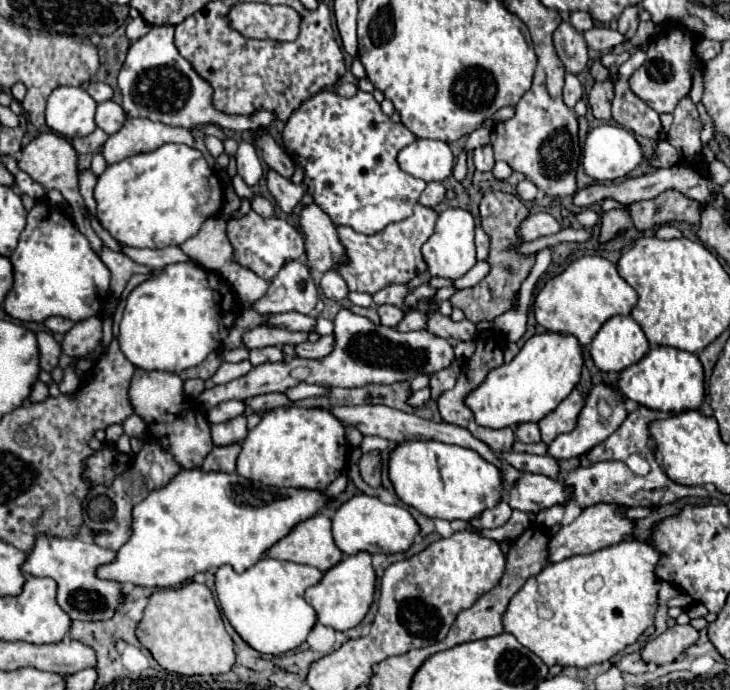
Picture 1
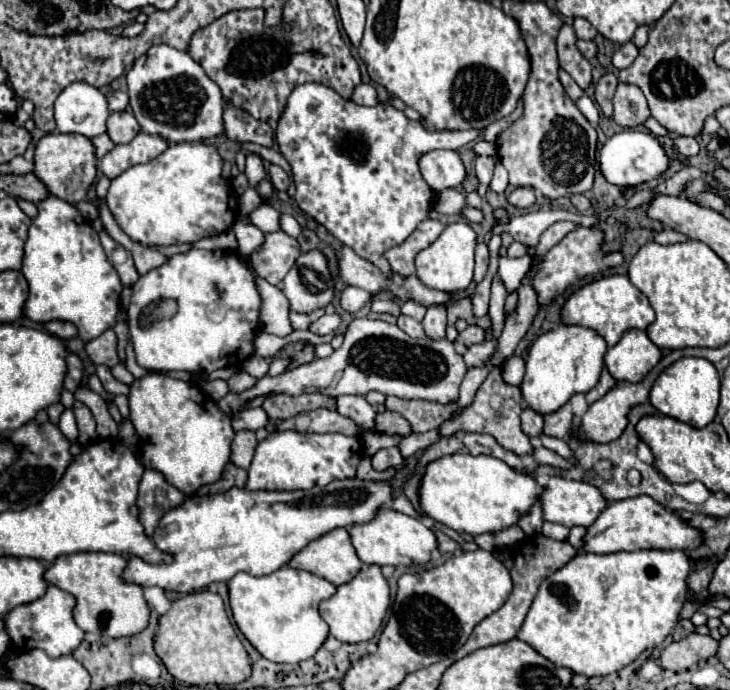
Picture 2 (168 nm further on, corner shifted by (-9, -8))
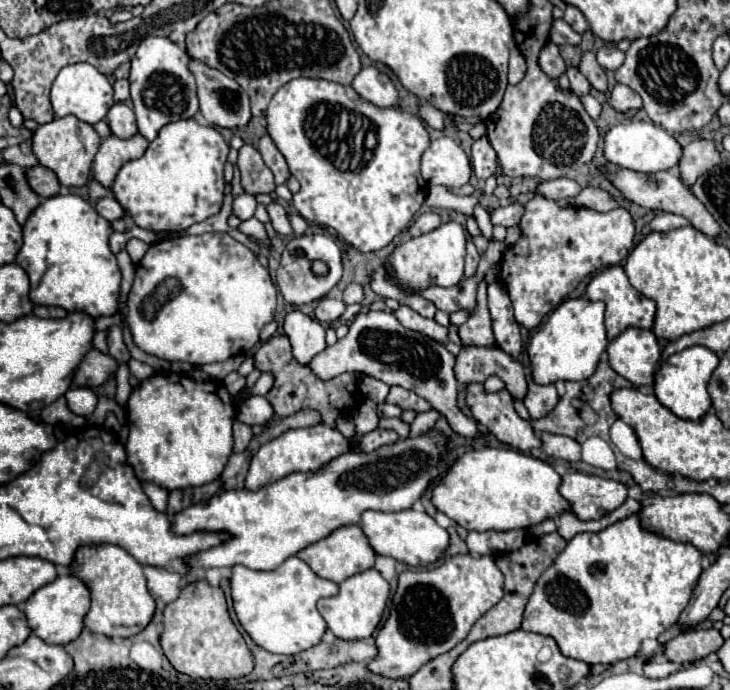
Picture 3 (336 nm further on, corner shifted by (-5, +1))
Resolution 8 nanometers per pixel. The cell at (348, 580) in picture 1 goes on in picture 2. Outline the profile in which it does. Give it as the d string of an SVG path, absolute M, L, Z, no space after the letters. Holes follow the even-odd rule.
M364 564L356 578L352 578L348 584L338 586L336 594L320 604L320 616L330 626L330 634L336 640L346 644L356 644L374 638L374 634L384 622L388 606L390 606L390 590L386 578L380 572L380 566Z

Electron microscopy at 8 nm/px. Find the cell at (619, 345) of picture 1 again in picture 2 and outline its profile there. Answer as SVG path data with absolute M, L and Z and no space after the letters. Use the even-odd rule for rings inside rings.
M626 330L620 342L608 348L604 362L618 382L640 382L662 358L660 348L644 330Z

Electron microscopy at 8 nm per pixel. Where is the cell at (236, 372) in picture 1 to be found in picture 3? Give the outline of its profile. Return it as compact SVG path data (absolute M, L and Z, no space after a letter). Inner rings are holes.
M230 373L226 379L224 379L224 387L228 389L228 393L230 395L238 395L242 389L244 389L244 385L246 385L246 377L242 377L240 373Z

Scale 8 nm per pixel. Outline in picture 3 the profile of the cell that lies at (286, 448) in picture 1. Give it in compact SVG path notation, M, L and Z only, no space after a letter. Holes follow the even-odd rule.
M314 425L314 427L304 427L304 429L290 429L278 435L276 439L264 443L256 451L256 455L250 461L248 475L246 475L246 489L256 491L258 487L274 483L296 471L318 471L320 467L328 465L332 459L350 451L352 451L350 441L336 427Z

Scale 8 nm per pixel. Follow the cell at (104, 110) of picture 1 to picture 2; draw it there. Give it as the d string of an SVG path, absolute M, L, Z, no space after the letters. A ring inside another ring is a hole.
M114 112L108 118L108 136L114 144L128 144L136 134L140 132L140 126L136 118L130 112Z

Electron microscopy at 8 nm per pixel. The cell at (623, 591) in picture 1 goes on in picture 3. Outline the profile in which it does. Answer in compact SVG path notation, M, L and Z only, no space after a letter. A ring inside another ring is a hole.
M630 515L600 533L580 533L536 581L524 611L522 629L554 637L562 655L588 665L610 665L628 659L638 653L644 639L656 639L678 621L702 573L703 558L690 543L676 543L644 531L638 523L638 515Z

